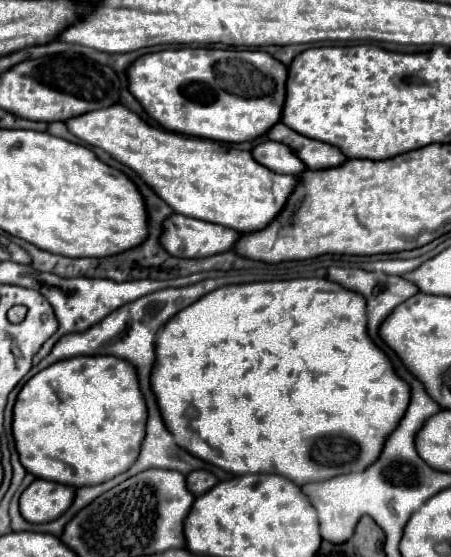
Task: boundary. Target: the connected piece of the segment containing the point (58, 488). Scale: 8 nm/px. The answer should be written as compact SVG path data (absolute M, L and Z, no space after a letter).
M37 478L21 494L21 514L27 522L51 522L71 506L73 496L75 488L67 488L65 484L55 484L51 480Z

